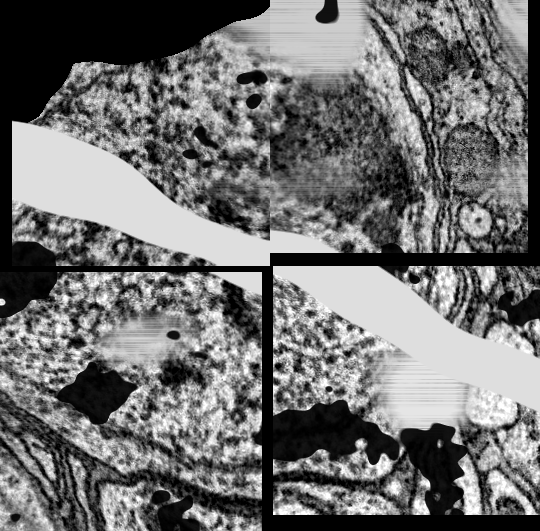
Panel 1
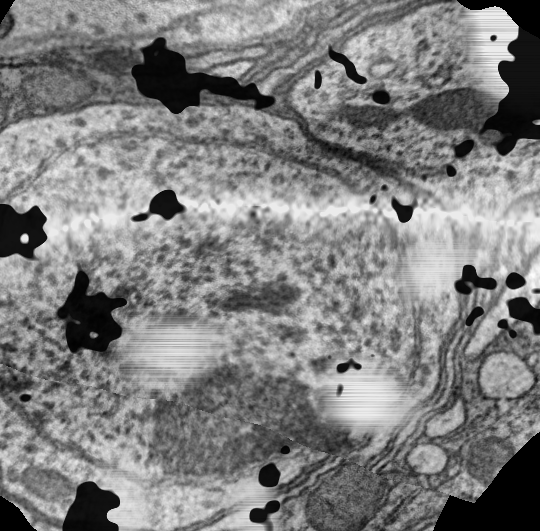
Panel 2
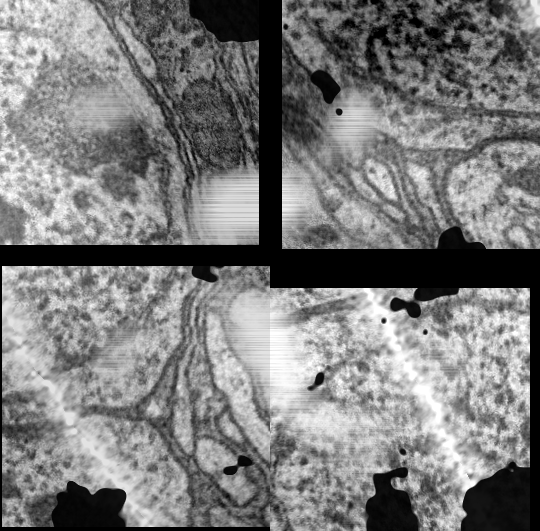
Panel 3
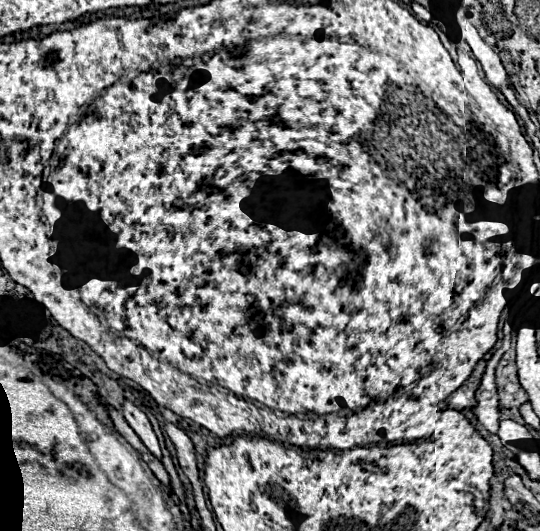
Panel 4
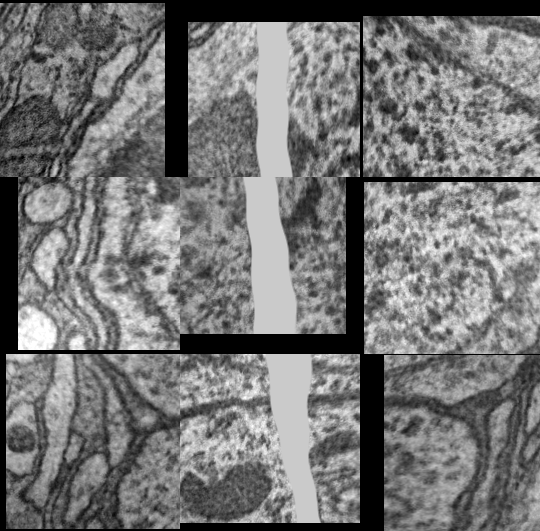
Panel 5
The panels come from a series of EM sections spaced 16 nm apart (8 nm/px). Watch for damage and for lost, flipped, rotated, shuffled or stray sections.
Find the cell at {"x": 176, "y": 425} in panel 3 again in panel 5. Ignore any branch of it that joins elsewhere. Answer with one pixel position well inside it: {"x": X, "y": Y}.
{"x": 119, "y": 432}

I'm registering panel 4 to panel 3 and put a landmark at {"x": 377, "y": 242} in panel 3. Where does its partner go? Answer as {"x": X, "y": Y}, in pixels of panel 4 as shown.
{"x": 136, "y": 495}

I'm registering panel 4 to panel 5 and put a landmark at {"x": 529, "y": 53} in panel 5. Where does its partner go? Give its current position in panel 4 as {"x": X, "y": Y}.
{"x": 87, "y": 47}

